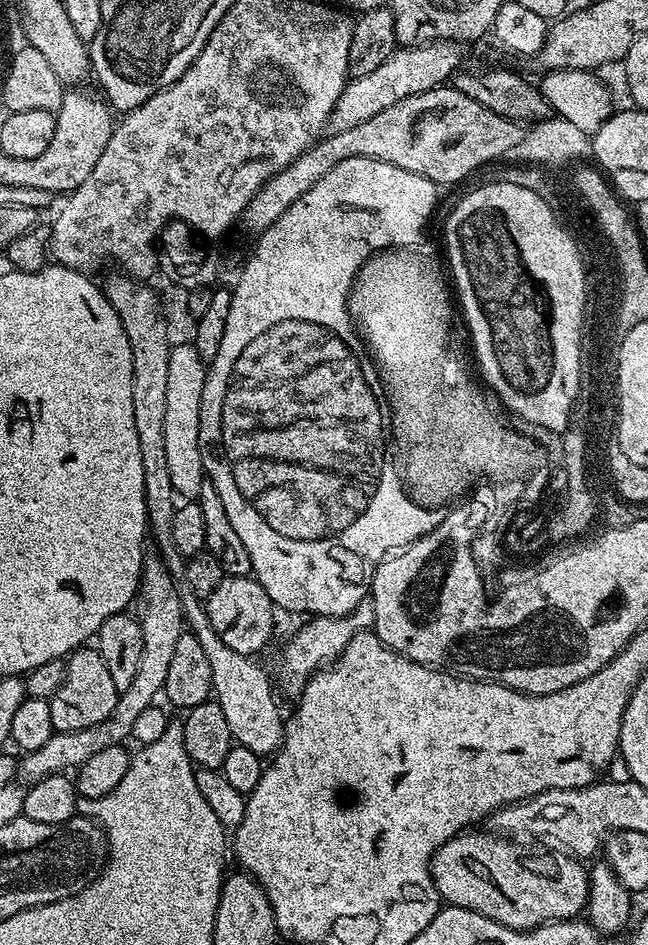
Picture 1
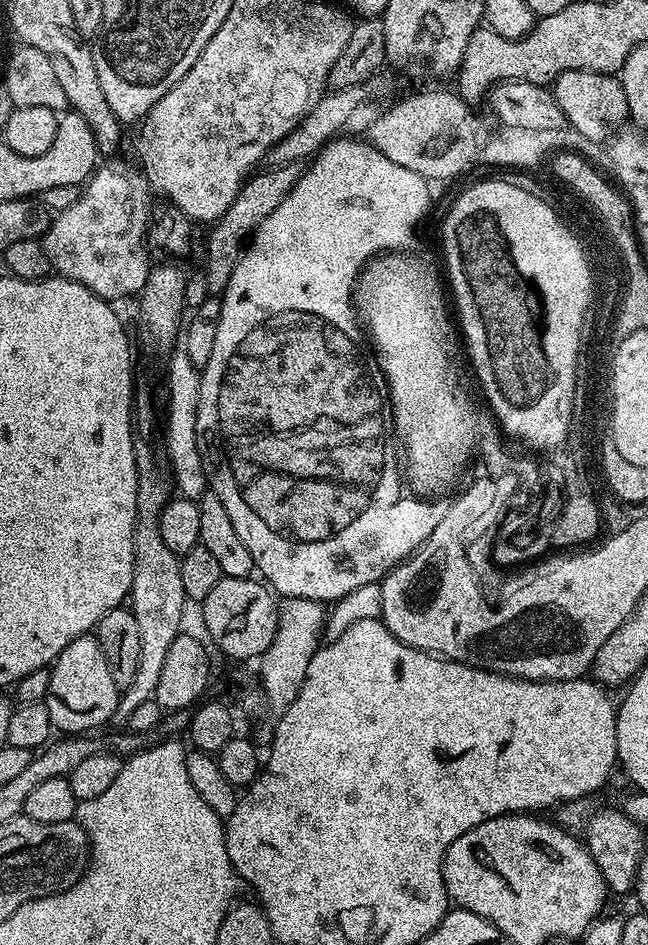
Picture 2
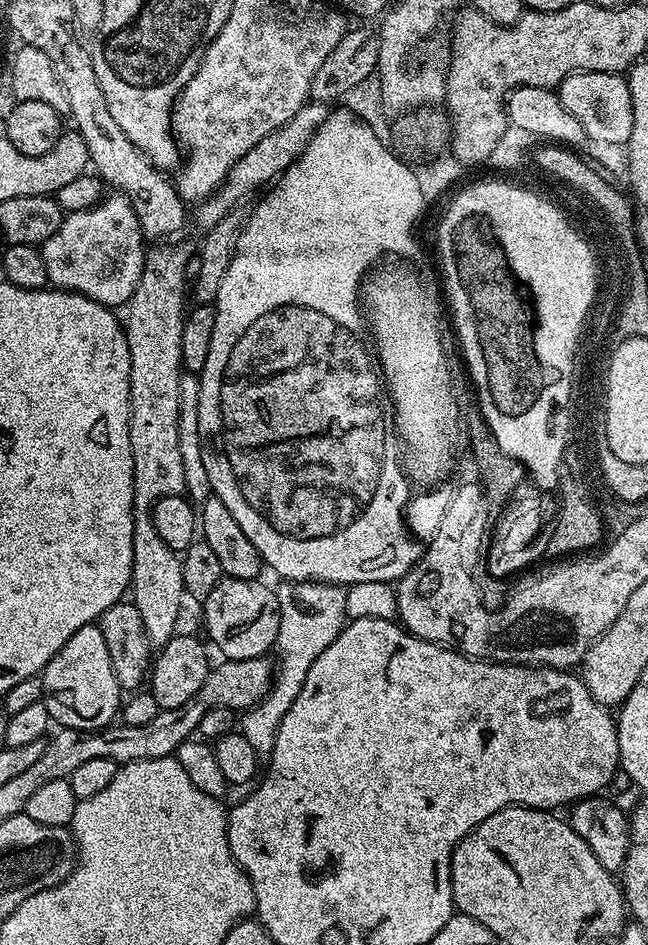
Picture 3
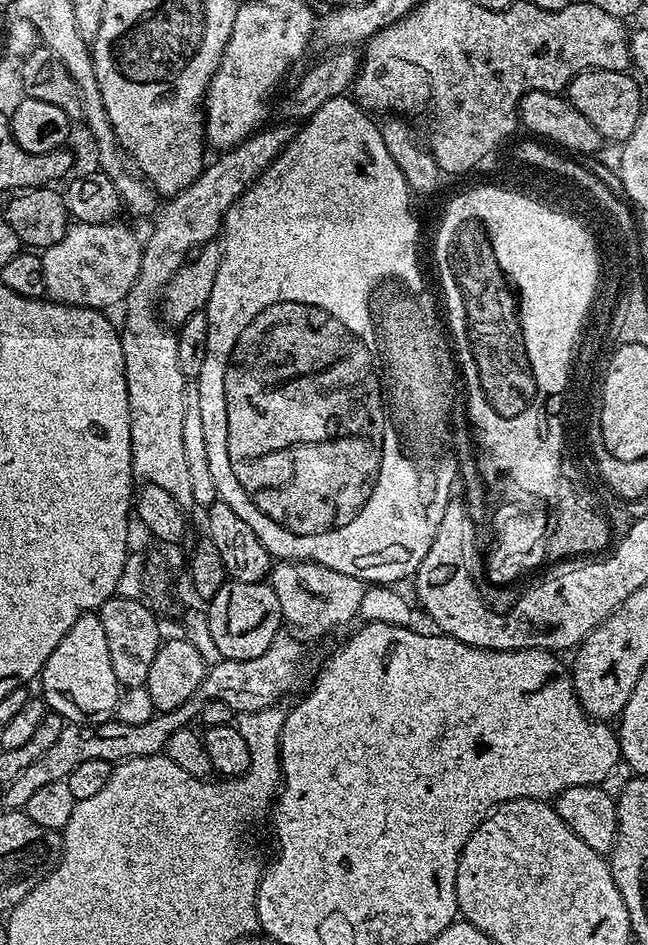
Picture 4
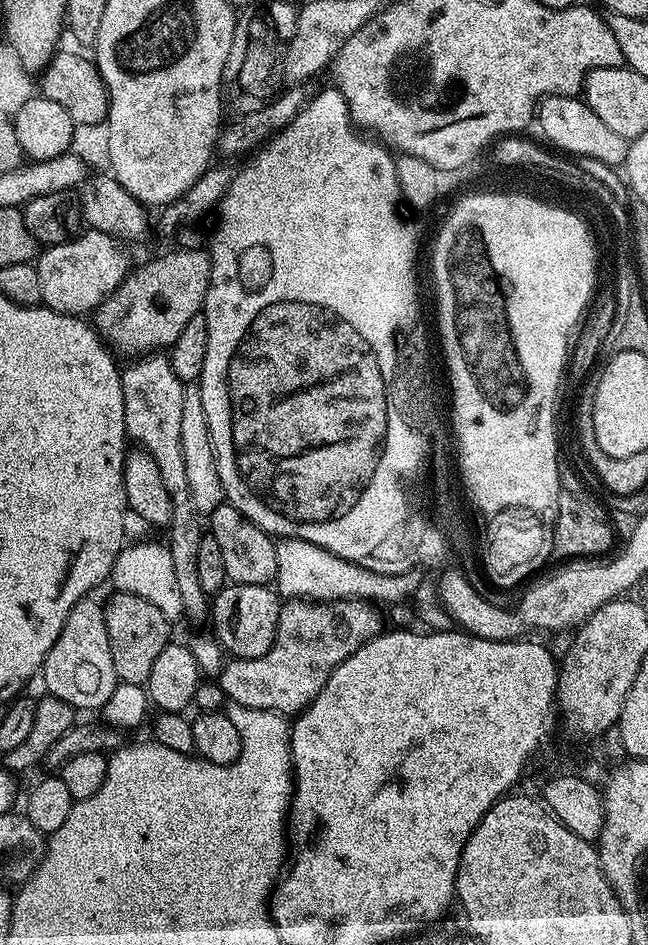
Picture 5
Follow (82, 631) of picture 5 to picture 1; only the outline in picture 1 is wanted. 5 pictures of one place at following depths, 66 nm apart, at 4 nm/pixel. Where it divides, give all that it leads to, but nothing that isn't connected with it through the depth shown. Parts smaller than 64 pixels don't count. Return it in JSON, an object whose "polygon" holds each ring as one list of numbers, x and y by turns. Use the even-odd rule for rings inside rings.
{"polygon":[[92,646,77,648,67,657,66,678,62,678,62,686,58,686,48,701,53,729,57,732,76,732,102,722,114,710,117,695,114,681,110,679,110,670,106,670,106,662,102,662,102,654]]}

